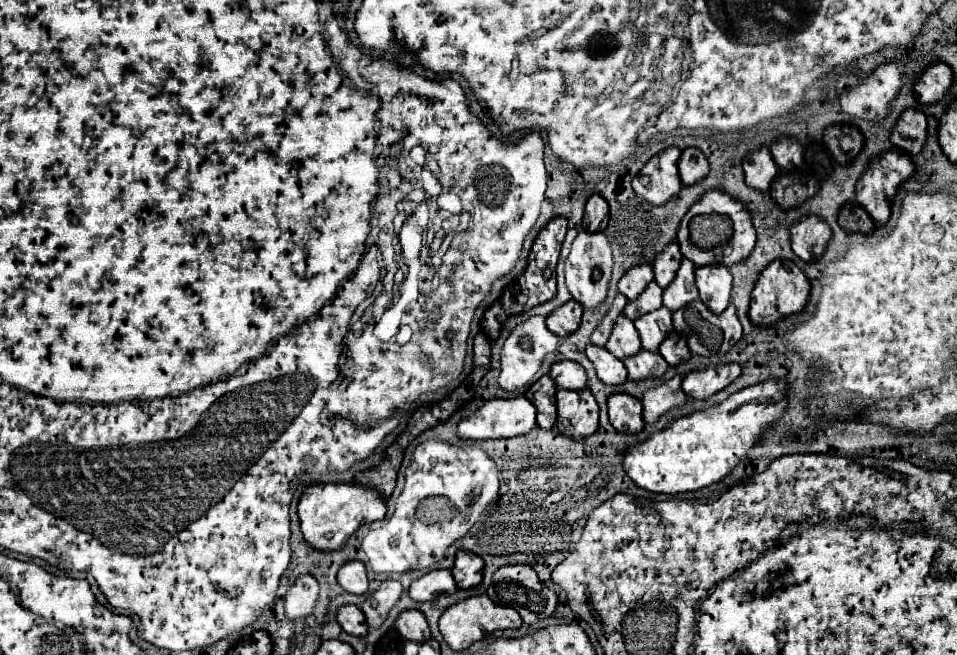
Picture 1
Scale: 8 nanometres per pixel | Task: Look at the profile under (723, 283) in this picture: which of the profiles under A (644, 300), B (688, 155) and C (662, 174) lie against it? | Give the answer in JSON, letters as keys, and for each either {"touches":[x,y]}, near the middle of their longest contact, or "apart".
{"A":"apart","B":"apart","C":"apart"}

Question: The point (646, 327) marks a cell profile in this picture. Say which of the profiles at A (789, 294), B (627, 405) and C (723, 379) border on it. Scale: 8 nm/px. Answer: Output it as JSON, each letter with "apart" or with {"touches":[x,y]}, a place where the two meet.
{"A":"apart","B":"apart","C":"apart"}

